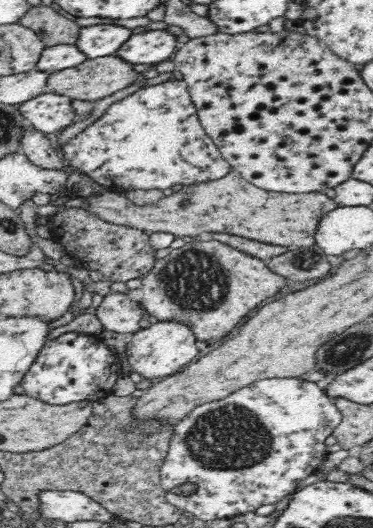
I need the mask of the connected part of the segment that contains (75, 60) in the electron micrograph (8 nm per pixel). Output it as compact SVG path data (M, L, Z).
M59 44L53 48L44 48L36 64L37 71L52 73L73 68L85 60L83 52L77 50L77 46L71 44Z

